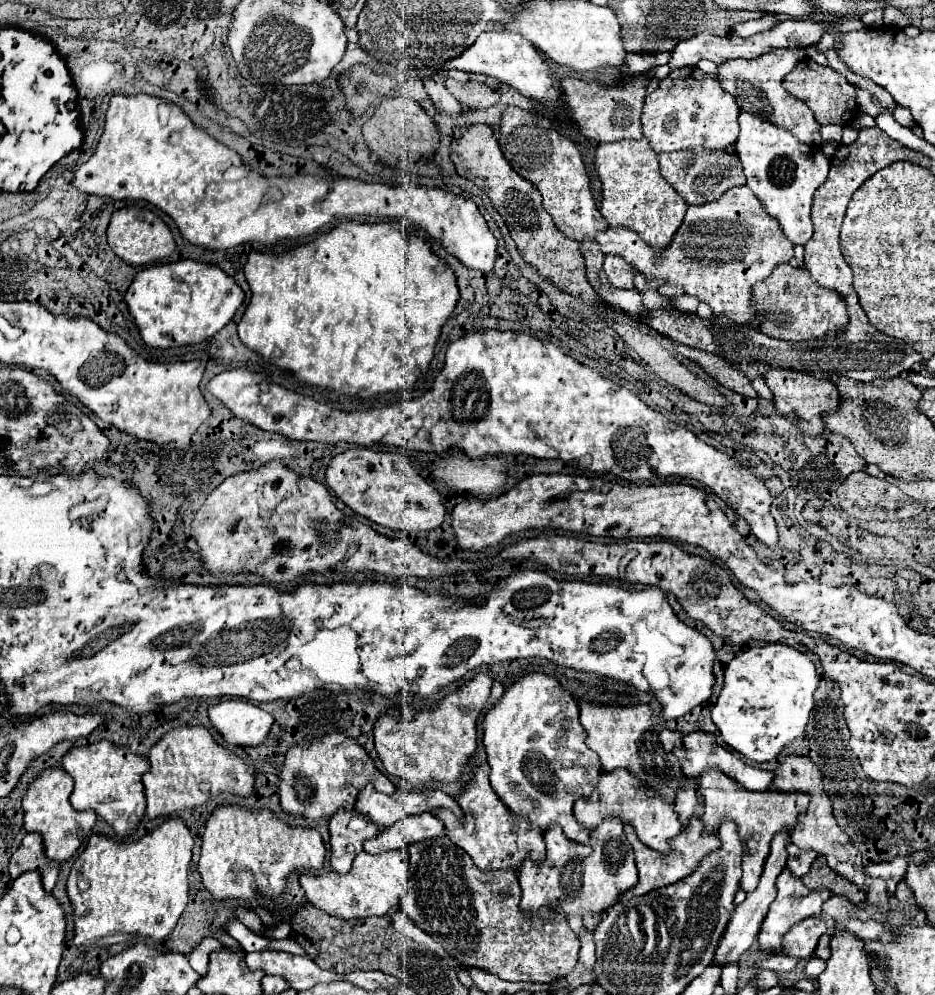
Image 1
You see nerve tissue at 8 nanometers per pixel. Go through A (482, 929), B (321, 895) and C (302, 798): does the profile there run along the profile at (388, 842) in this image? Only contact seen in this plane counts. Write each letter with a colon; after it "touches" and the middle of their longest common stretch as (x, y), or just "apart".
A: touches (425, 839)
B: touches (384, 851)
C: apart

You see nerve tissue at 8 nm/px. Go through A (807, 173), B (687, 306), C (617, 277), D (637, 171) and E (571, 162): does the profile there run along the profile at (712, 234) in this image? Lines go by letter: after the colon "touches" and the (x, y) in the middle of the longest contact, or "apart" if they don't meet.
A: touches (770, 214)
B: touches (693, 296)
C: touches (623, 259)
D: touches (645, 242)
E: touches (601, 230)

